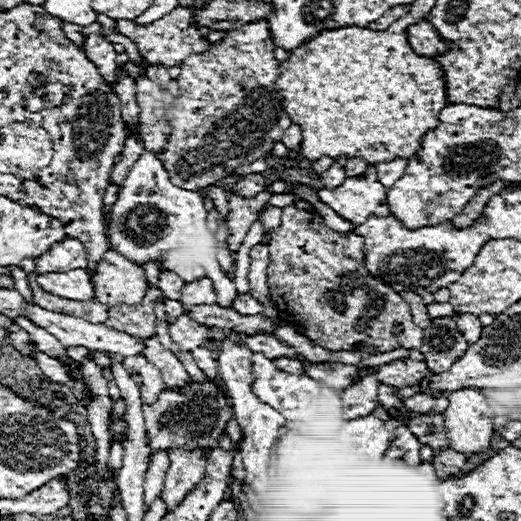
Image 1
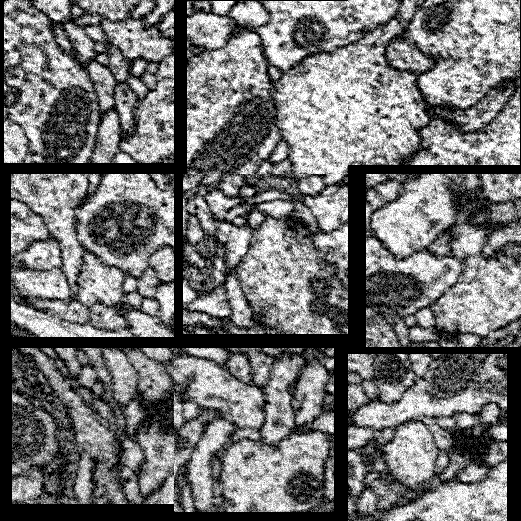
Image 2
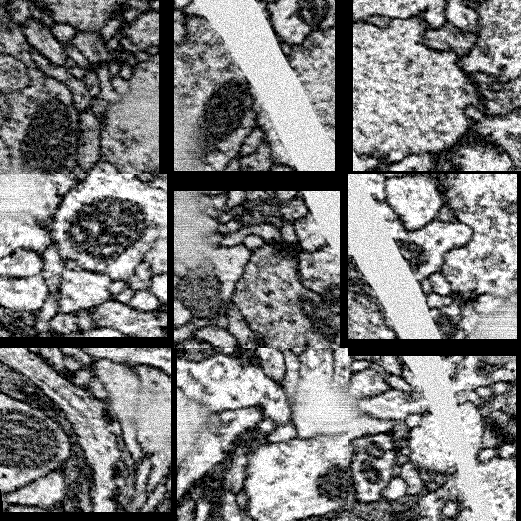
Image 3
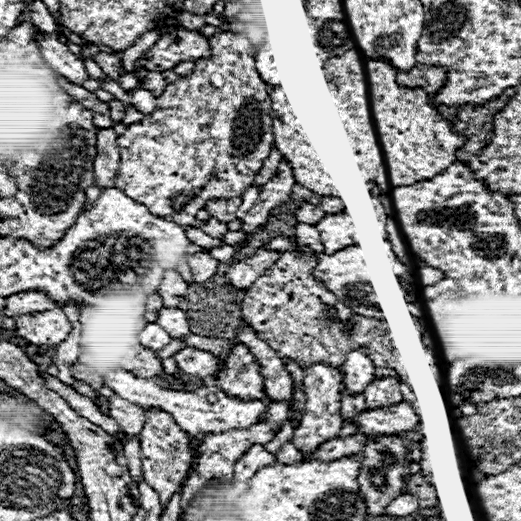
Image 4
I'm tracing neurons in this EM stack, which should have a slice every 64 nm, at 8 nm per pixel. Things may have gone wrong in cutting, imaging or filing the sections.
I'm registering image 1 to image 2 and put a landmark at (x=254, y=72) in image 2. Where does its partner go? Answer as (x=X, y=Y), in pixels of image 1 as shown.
(x=265, y=55)

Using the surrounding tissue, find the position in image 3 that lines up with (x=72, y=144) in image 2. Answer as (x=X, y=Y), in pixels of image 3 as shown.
(x=57, y=154)

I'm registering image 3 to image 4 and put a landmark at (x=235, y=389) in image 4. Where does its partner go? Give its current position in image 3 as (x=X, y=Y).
(x=240, y=363)

